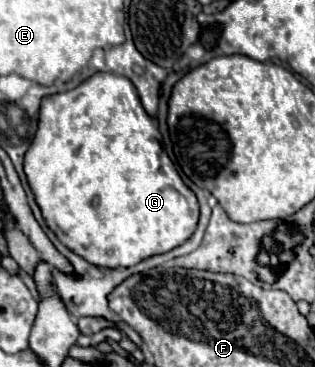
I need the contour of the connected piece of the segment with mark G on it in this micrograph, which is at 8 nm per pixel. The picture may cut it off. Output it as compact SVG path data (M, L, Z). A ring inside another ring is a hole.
M94 73L90 79L86 79L86 83L78 85L72 91L64 91L64 93L56 93L50 95L46 99L42 99L40 105L40 119L38 119L38 131L34 137L34 143L30 145L30 151L26 153L26 163L24 163L24 171L30 183L30 189L36 197L38 207L42 209L42 215L48 223L48 227L58 235L58 239L76 255L82 255L88 263L94 263L96 267L108 267L108 269L116 269L116 267L132 267L136 263L140 263L142 259L166 253L178 245L182 245L192 233L194 227L198 223L198 199L192 193L192 189L180 179L174 163L170 161L170 157L166 153L162 153L162 145L160 142L162 136L158 131L158 123L154 117L150 117L142 103L140 97L132 85L130 79L122 77L122 75L114 75L114 73ZM98 197L100 203L98 207L92 207L92 199Z

